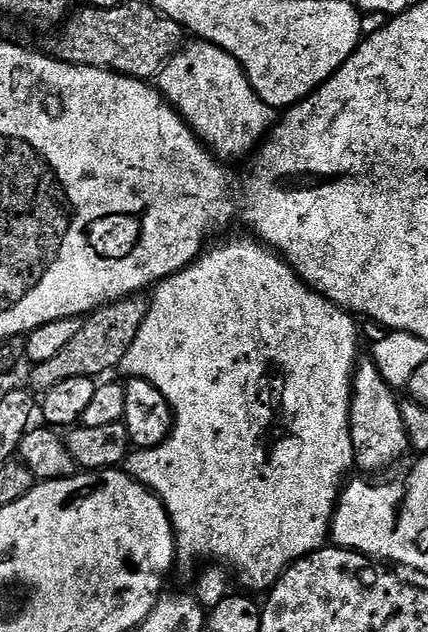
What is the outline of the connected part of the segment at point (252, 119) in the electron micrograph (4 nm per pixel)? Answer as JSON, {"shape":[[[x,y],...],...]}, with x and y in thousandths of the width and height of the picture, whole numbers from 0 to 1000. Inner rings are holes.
{"shape":[[[460,62],[449,68],[458,70],[432,68],[374,109],[362,138],[470,222],[614,223],[640,201],[638,171],[603,155],[565,104],[528,79],[484,63]]]}

